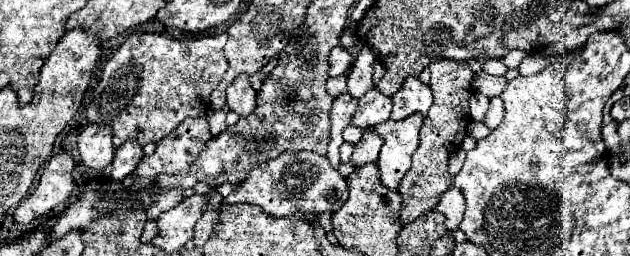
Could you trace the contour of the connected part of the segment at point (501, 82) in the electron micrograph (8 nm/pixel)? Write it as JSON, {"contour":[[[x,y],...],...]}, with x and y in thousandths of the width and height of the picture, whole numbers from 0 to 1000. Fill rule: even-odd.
{"contour":[[[756,285],[749,340],[752,355],[771,371],[771,379],[794,379],[800,355],[800,332],[806,332],[803,301],[781,301],[781,293],[768,293],[768,285]]]}

